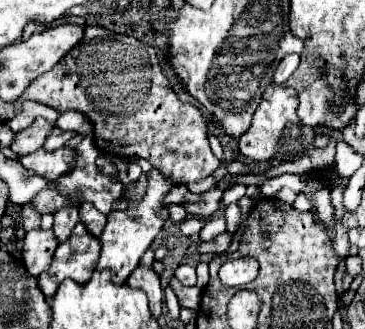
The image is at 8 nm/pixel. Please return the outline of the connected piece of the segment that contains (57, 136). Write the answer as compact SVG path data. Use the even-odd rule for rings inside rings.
M54 128L52 132L50 132L50 138L48 138L48 142L44 144L44 148L46 150L56 150L56 148L62 148L70 138L74 138L74 136L78 136L76 132L64 132L64 130L60 130L60 128Z

